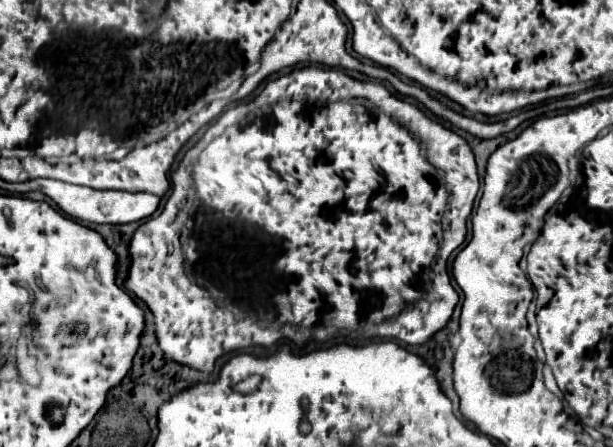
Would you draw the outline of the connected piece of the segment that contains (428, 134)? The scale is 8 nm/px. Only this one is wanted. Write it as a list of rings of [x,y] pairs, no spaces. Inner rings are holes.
[[[309,65],[295,68],[289,74],[283,74],[281,78],[269,82],[263,88],[263,92],[257,96],[257,100],[253,100],[249,104],[239,104],[239,106],[227,110],[219,118],[219,122],[215,122],[205,132],[205,138],[197,146],[203,146],[203,148],[191,168],[191,178],[199,192],[199,220],[197,220],[197,200],[193,204],[195,212],[185,214],[187,192],[173,190],[163,214],[159,218],[151,218],[145,224],[141,224],[137,228],[137,232],[133,234],[133,240],[129,246],[133,262],[131,262],[131,272],[127,278],[127,288],[131,292],[135,292],[145,304],[149,304],[149,308],[155,316],[157,340],[159,340],[159,346],[165,352],[165,356],[169,356],[171,360],[181,362],[185,366],[191,366],[195,370],[211,372],[215,366],[215,360],[231,350],[241,350],[245,346],[253,346],[253,344],[261,344],[262,347],[270,349],[280,340],[303,338],[305,334],[309,334],[307,328],[335,326],[339,330],[345,330],[345,328],[357,330],[363,304],[365,304],[365,308],[369,306],[369,310],[371,310],[371,306],[375,302],[375,310],[377,310],[379,300],[381,300],[381,320],[373,320],[375,336],[399,338],[405,344],[419,346],[419,344],[427,342],[435,332],[439,332],[449,322],[453,308],[459,302],[459,296],[449,282],[447,258],[465,240],[465,222],[467,222],[467,216],[471,214],[475,196],[479,192],[479,176],[477,176],[475,156],[471,154],[469,144],[461,136],[443,128],[439,122],[427,118],[417,106],[411,106],[403,100],[393,98],[381,84],[359,82],[339,68],[333,70],[318,65]],[[449,196],[451,196],[451,210],[453,210],[451,220],[457,218],[457,222],[451,224],[451,228],[449,228],[449,224],[447,224],[447,228],[443,228],[441,220],[443,220],[445,208],[449,204]],[[425,278],[431,280],[431,290],[427,290],[427,294],[423,294],[423,288],[421,288]]]

